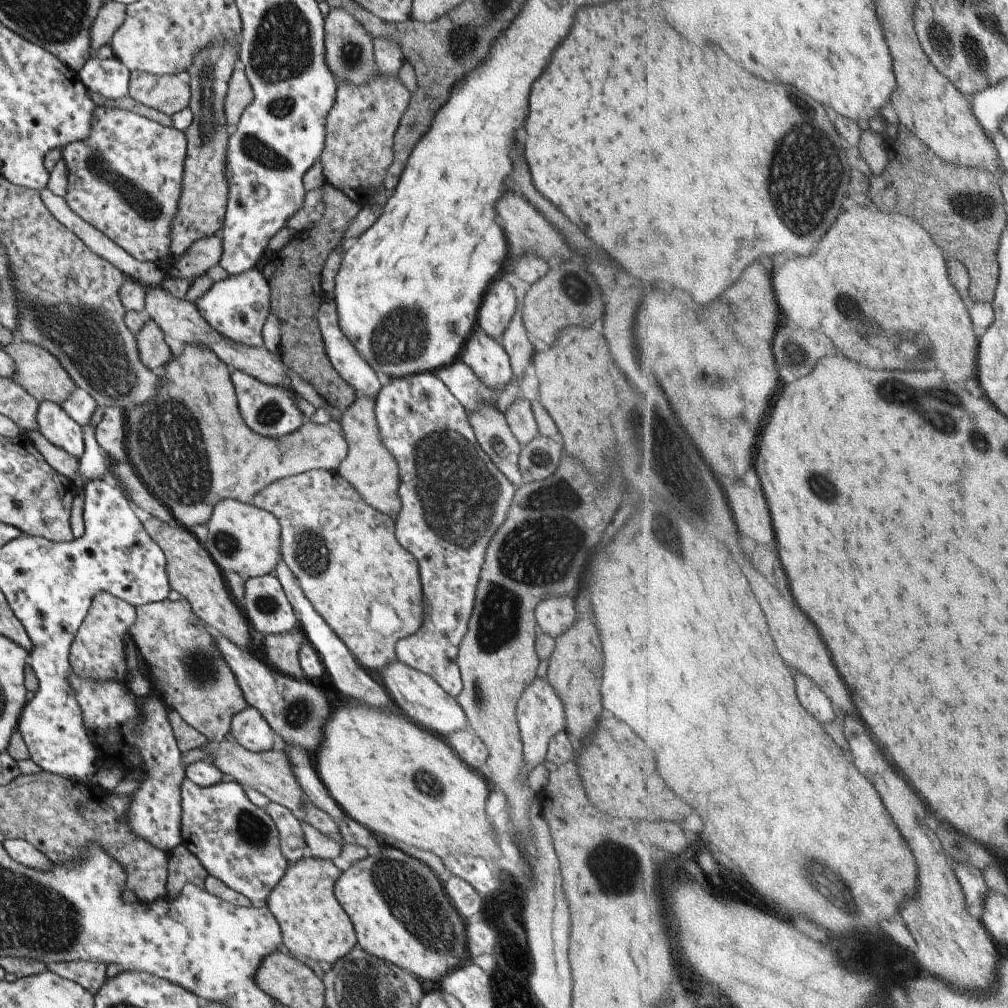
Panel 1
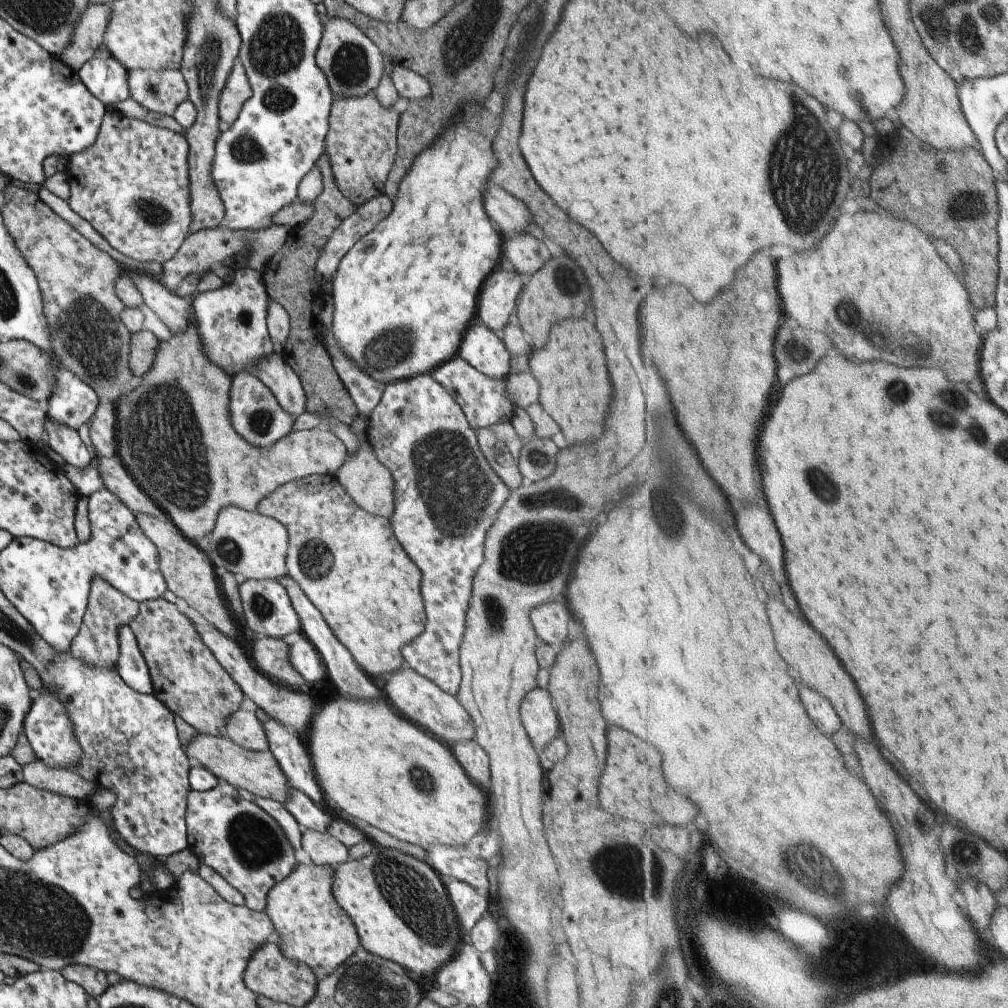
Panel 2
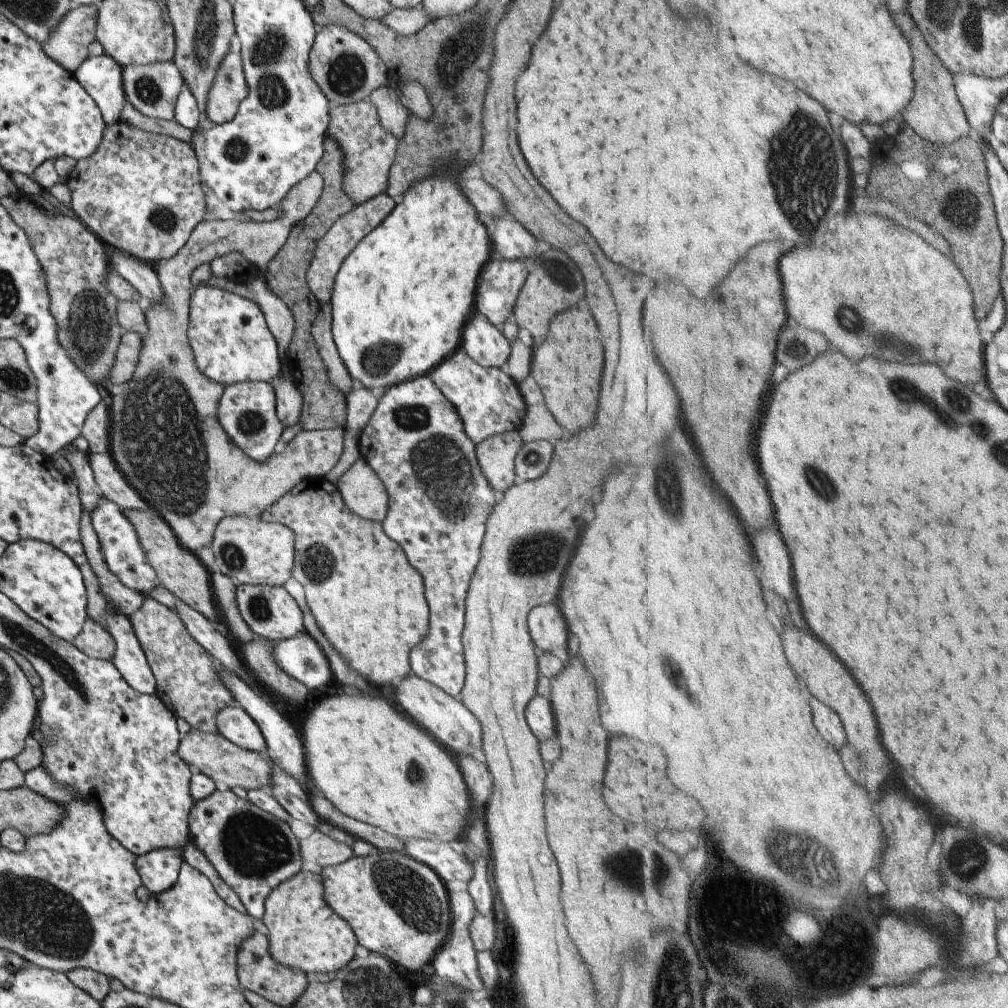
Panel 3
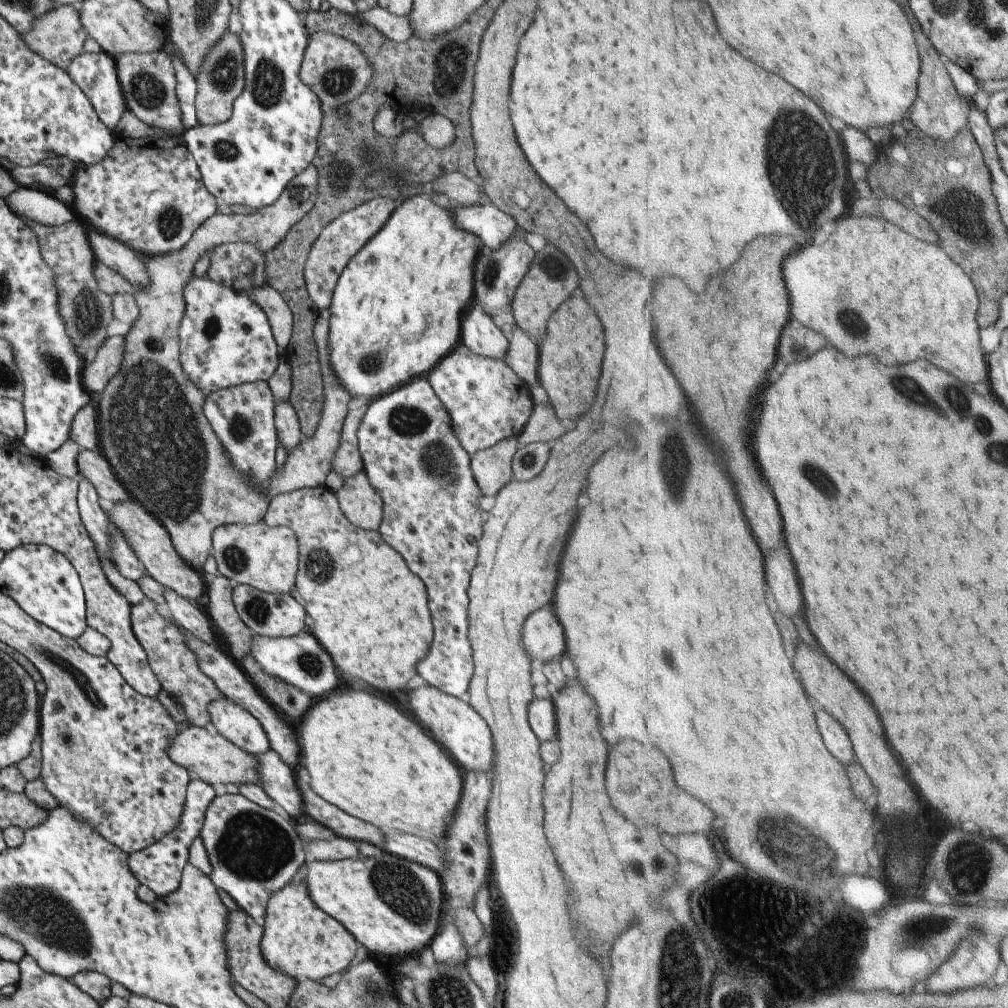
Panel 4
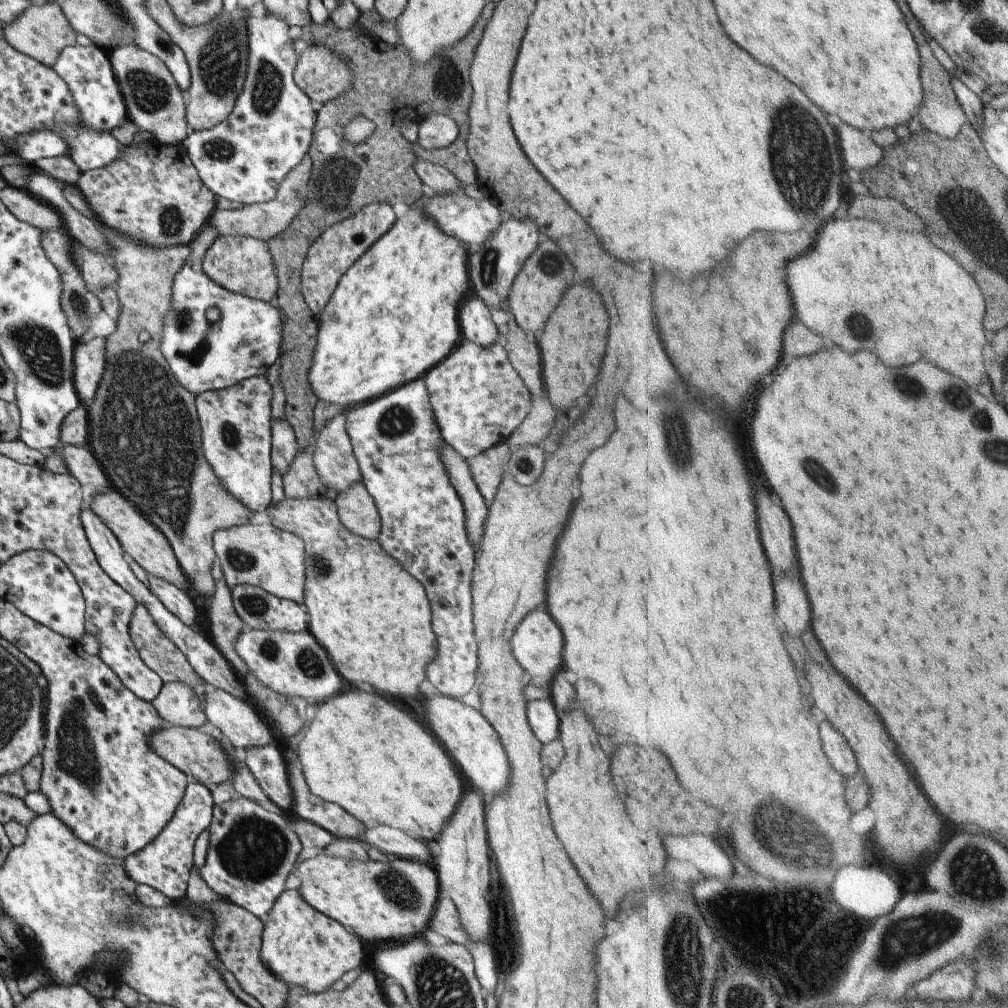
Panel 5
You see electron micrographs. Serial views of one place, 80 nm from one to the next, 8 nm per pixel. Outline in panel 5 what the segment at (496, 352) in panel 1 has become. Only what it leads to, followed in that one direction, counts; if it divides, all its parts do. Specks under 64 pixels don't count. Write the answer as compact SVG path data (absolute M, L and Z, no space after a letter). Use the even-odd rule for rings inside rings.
M476 295L461 304L456 321L460 337L477 346L489 346L495 340L503 340L492 323L487 306Z

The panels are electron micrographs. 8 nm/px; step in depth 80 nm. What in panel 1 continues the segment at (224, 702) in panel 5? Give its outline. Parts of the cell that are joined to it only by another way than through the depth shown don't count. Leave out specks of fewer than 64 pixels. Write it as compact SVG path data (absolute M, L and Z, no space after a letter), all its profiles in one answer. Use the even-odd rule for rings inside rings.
M245 707L234 714L228 732L245 750L253 752L268 751L275 740L271 728L253 707Z

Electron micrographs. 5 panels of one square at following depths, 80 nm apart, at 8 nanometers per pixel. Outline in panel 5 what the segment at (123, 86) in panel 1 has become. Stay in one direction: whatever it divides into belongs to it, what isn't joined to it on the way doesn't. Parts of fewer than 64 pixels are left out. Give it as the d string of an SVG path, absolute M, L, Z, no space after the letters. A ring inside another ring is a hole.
M97 44L89 46L65 46L59 50L59 56L55 64L51 64L51 70L63 84L67 84L73 104L79 112L79 128L87 126L95 132L110 132L113 128L119 128L127 120L123 98L115 82L114 74L108 60L107 50Z

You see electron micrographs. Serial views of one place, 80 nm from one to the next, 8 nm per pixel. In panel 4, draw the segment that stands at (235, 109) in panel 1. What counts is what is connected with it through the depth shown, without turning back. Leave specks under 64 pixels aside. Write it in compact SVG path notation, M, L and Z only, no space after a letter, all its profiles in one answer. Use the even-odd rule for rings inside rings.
M225 32L202 60L202 66L194 79L194 107L198 124L211 126L224 123L231 116L233 101L244 89L242 48L238 36Z

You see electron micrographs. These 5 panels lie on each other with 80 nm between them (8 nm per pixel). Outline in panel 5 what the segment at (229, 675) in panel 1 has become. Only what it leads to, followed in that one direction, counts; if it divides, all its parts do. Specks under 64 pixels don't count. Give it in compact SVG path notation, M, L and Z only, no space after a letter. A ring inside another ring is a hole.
M135 603L134 605L135 608L131 612L127 632L129 638L131 638L131 642L133 642L133 646L135 646L135 650L137 650L137 654L139 654L139 658L141 658L141 662L159 676L161 683L181 681L183 684L187 684L191 690L196 690L198 697L201 698L206 684L197 674L194 674L191 666L185 660L185 656L171 644L171 640L163 634L161 629L157 628L151 616L147 614L145 606L139 603Z

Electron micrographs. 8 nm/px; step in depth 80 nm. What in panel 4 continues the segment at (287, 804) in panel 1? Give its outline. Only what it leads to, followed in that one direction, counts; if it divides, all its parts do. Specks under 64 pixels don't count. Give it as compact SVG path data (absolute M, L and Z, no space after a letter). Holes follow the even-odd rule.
M189 725L182 731L177 730L167 749L167 754L171 762L177 764L186 772L191 772L191 778L195 776L195 779L206 784L233 784L235 787L239 784L259 785L259 776L255 772L257 770L256 756L231 744L226 738L210 728Z

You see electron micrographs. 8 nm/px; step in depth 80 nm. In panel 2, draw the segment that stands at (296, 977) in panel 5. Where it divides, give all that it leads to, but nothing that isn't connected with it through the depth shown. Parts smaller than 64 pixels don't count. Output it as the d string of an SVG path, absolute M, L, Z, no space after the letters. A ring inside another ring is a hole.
M297 862L283 880L274 884L267 891L266 903L263 910L271 919L274 932L281 939L280 944L277 946L283 956L297 963L306 964L309 969L315 968L315 966L321 966L327 972L337 968L359 946L354 924L347 914L345 914L345 911L336 903L336 900L331 894L333 875L334 870L331 867Z

